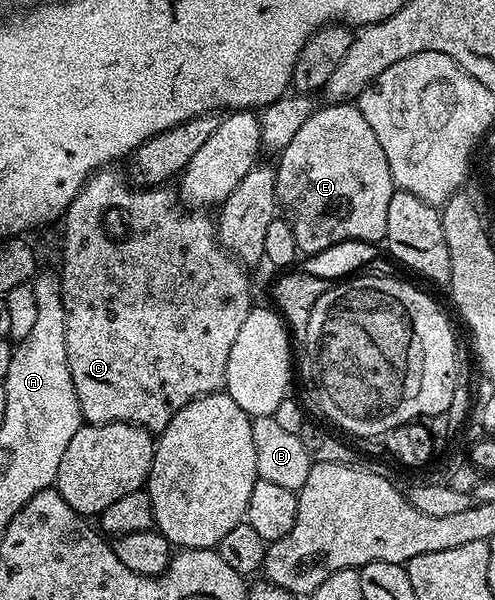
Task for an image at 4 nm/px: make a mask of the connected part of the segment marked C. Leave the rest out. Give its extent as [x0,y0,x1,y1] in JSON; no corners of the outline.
[60,169,252,433]

